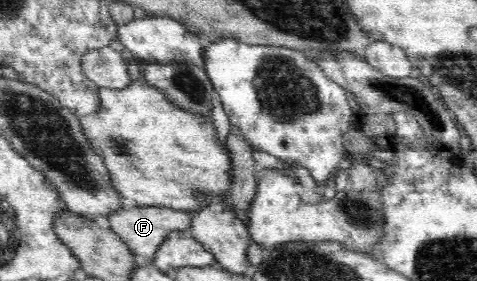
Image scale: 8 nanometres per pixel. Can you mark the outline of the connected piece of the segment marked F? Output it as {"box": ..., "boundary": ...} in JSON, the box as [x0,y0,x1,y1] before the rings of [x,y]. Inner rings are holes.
{"box":[107,205,194,262],"boundary":[[[133,205],[132,207],[124,207],[121,211],[115,212],[107,218],[109,220],[108,227],[119,235],[134,255],[142,255],[149,262],[152,262],[159,246],[166,240],[167,236],[172,232],[189,232],[194,216],[192,212],[171,209],[171,207]]]}

